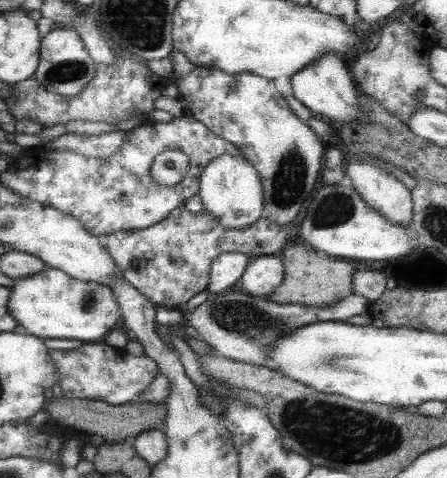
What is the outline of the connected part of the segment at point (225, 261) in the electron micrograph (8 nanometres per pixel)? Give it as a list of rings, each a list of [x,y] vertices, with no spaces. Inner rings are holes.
[[[224,252],[218,254],[218,258],[214,258],[212,266],[210,266],[210,280],[206,290],[210,294],[222,292],[226,288],[236,288],[246,266],[250,264],[252,258],[244,256],[244,254],[232,254],[232,252]]]

